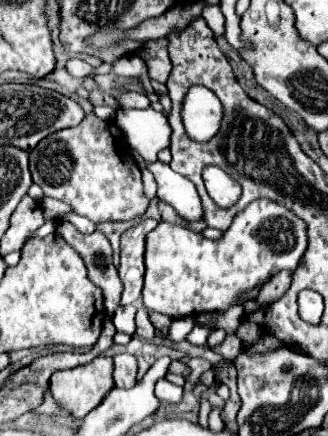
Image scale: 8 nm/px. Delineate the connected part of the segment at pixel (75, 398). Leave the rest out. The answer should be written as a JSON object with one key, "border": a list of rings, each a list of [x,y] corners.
{"border":[[[98,356],[90,364],[56,372],[50,392],[74,418],[84,418],[114,388],[112,358]]]}

